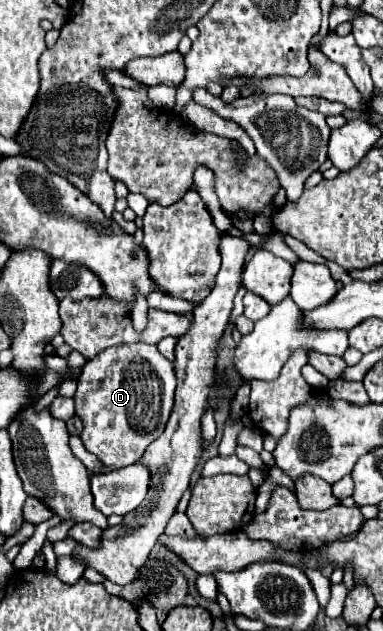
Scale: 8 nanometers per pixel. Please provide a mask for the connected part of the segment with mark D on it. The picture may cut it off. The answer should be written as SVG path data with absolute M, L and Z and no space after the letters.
M144 342L130 346L120 344L88 360L86 366L82 368L82 378L78 380L78 390L74 394L76 414L82 420L80 440L84 448L100 460L106 472L134 464L136 460L142 458L146 448L164 432L174 404L174 390L176 390L174 362L166 360L154 344Z

